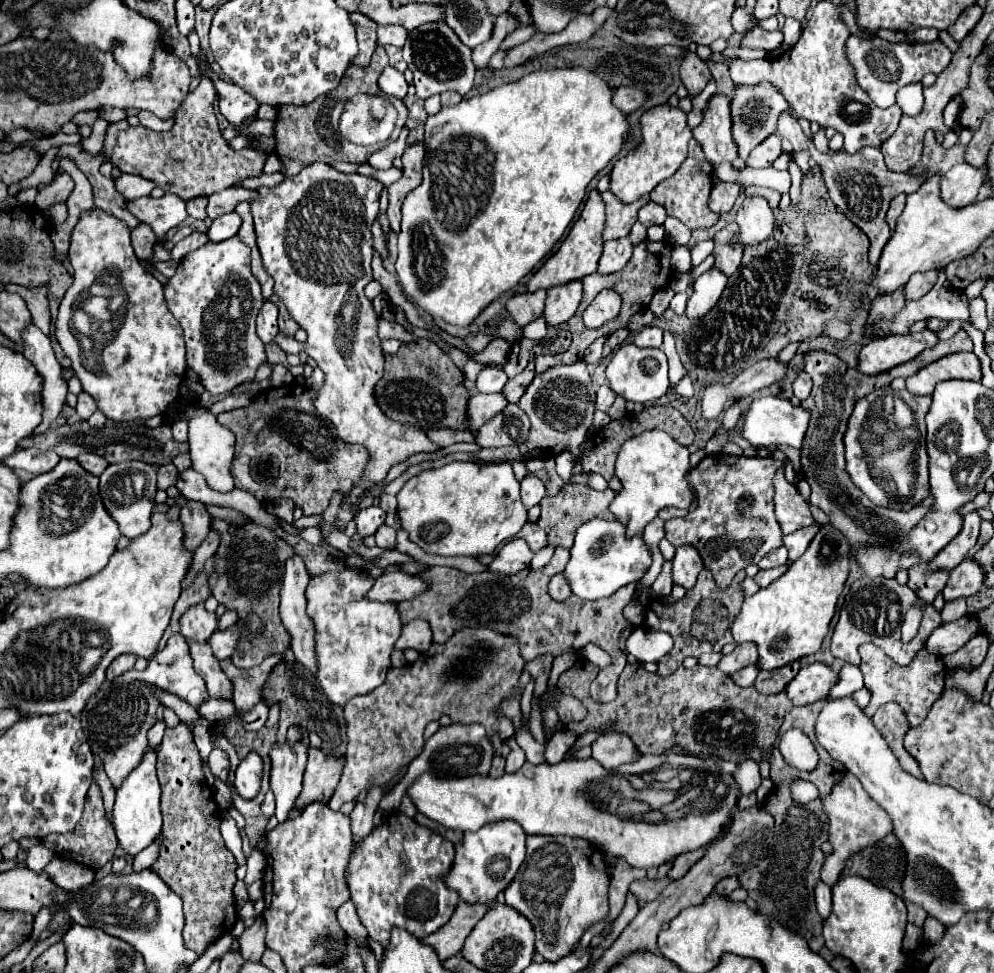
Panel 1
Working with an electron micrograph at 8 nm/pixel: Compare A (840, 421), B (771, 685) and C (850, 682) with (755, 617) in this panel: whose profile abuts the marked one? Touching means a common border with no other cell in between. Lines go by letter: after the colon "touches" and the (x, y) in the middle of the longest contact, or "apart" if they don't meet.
A: touches (840, 532)
B: touches (778, 668)
C: apart

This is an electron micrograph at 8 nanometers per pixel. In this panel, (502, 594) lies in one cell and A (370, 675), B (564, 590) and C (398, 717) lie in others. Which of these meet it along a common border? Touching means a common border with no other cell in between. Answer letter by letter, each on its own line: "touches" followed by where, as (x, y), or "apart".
A: touches (399, 614)
B: touches (550, 595)
C: touches (509, 634)

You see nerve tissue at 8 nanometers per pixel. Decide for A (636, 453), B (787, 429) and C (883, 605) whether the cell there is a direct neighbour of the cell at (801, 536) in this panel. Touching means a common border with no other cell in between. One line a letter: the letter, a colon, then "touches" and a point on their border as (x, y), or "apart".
A: apart
B: apart
C: apart

